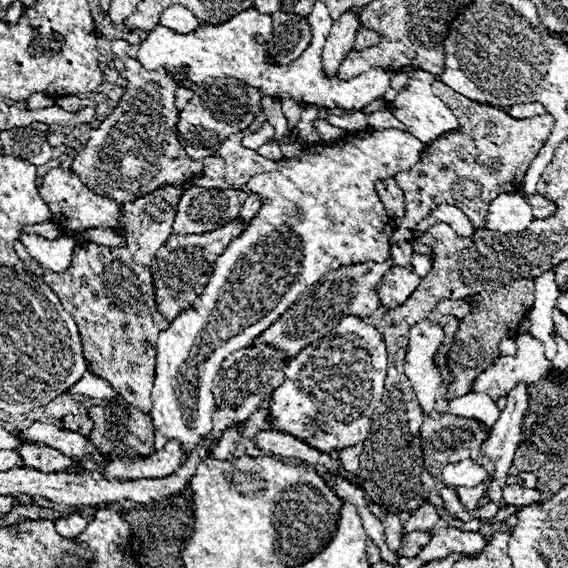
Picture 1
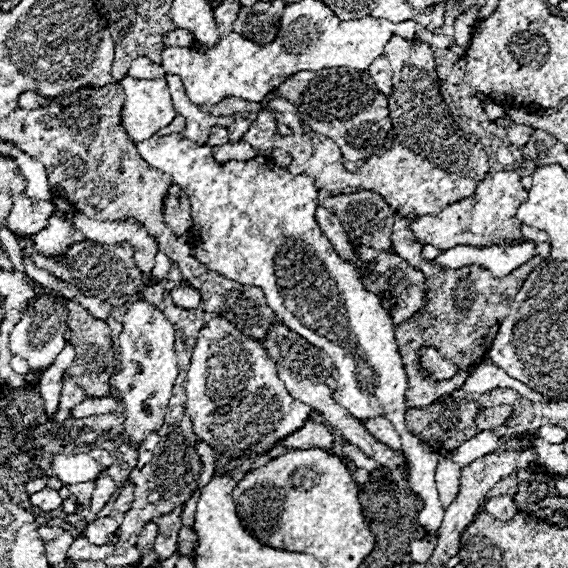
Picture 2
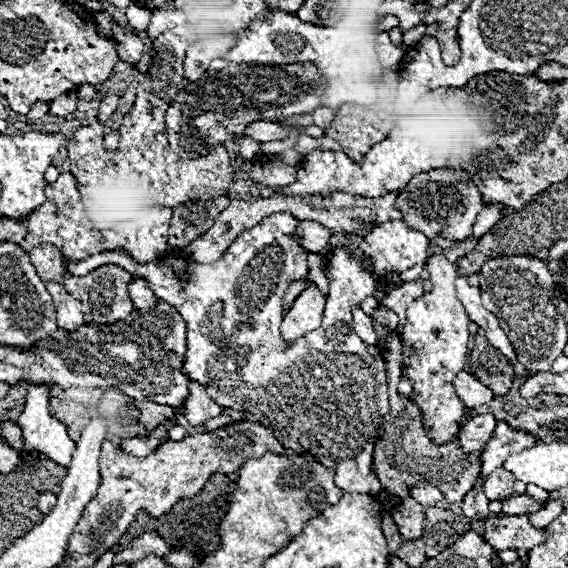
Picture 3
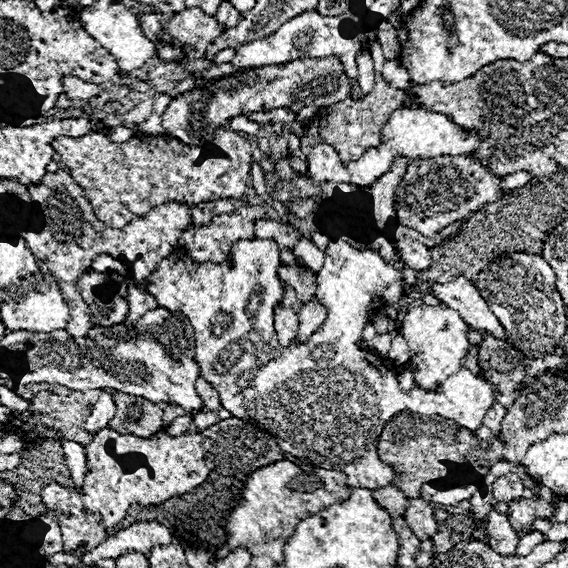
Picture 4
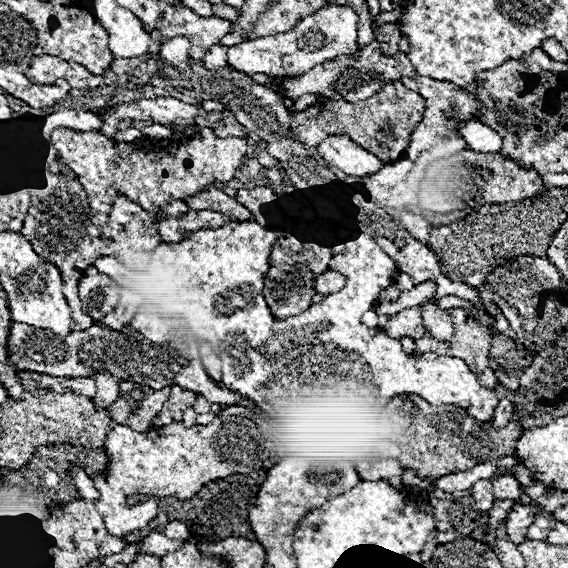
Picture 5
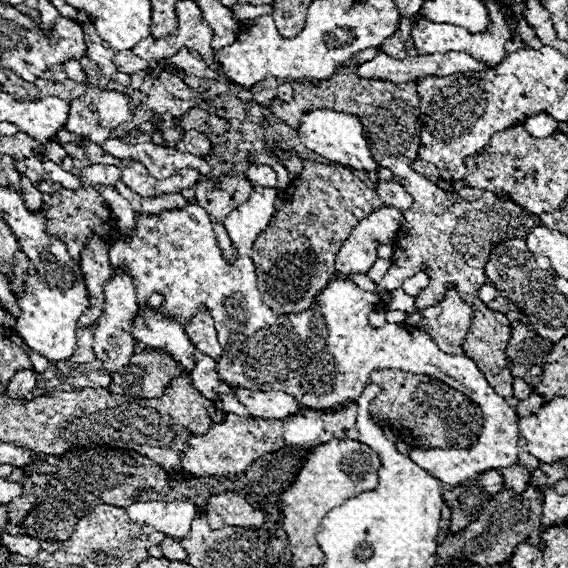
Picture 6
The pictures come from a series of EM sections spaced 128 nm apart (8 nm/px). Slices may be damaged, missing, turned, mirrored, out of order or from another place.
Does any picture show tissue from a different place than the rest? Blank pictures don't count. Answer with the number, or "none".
none

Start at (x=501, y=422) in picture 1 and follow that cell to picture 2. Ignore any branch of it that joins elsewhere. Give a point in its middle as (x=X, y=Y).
(x=49, y=384)

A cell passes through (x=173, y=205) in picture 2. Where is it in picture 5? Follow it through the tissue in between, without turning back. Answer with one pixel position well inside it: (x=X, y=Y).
(x=482, y=179)

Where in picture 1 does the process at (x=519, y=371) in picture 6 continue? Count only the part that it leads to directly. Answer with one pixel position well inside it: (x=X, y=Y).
(x=494, y=316)

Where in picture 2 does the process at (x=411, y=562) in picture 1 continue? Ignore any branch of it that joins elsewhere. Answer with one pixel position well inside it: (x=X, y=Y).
(x=103, y=532)

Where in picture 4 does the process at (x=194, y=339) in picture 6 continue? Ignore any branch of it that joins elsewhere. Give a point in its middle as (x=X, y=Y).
(x=210, y=397)

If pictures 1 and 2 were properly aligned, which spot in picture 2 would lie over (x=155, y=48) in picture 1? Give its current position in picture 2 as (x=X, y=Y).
(x=416, y=42)

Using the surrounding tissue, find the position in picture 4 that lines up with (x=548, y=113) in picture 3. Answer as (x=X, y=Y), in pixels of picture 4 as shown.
(x=547, y=104)

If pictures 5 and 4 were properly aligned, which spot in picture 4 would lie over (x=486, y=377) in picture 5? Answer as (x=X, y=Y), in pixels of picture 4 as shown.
(x=487, y=379)

